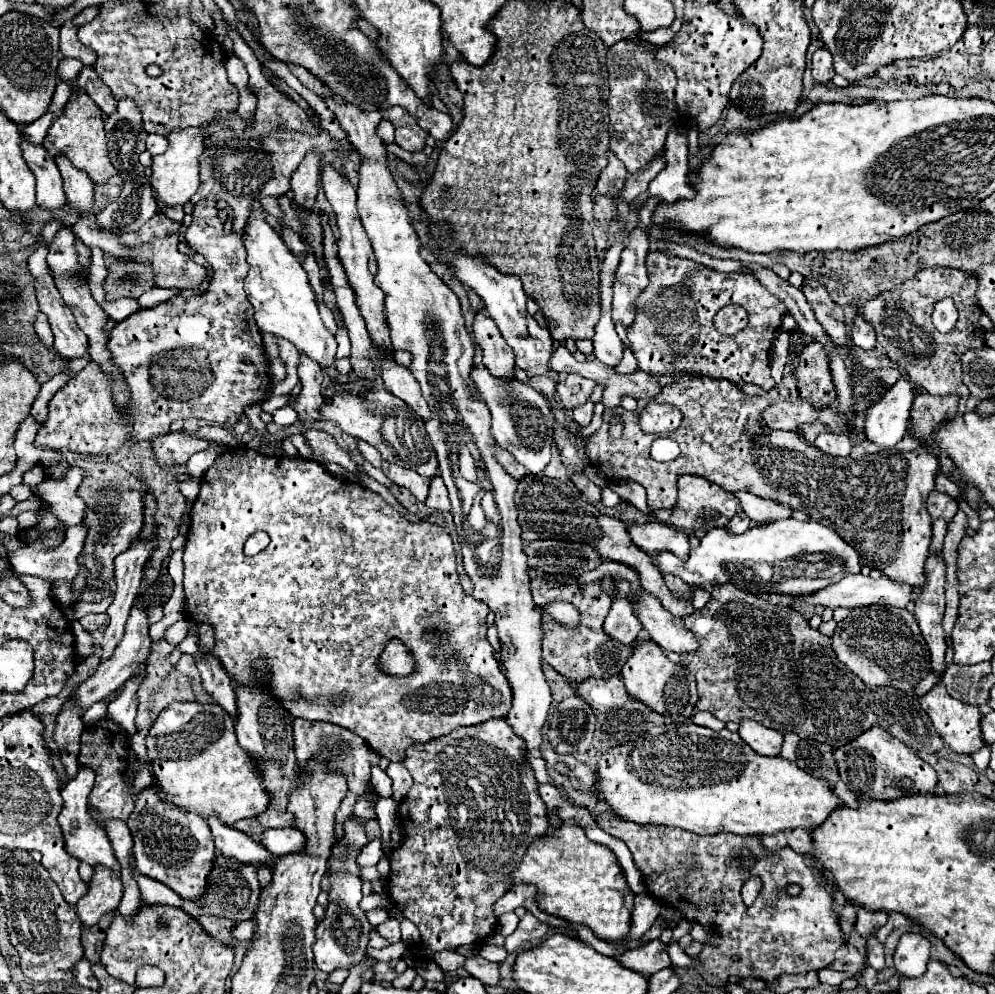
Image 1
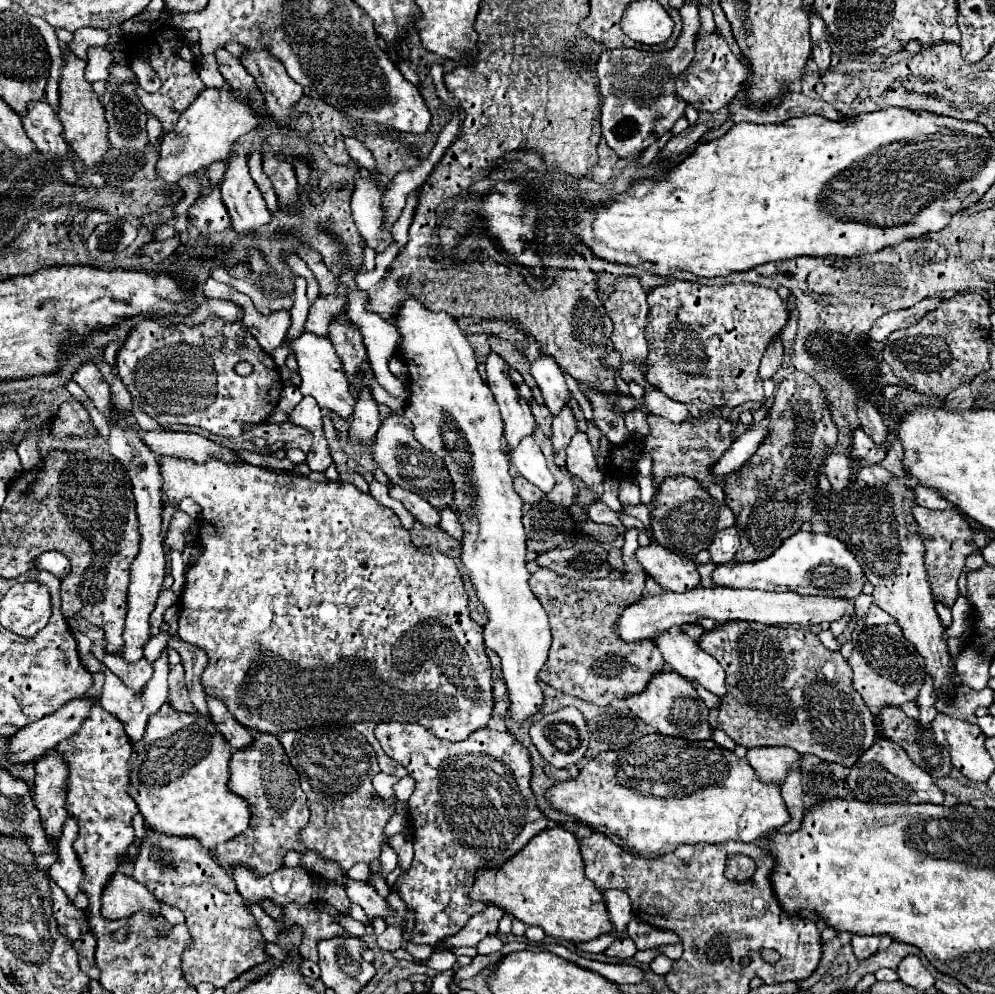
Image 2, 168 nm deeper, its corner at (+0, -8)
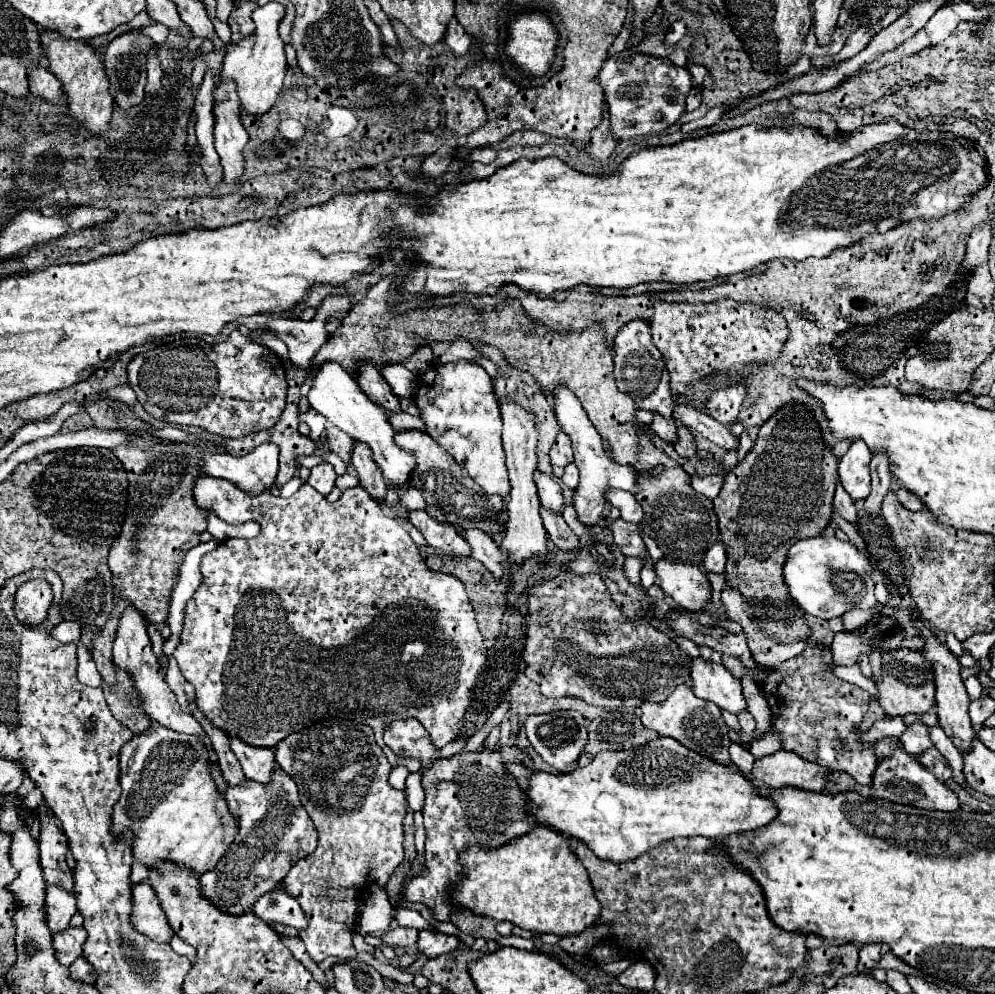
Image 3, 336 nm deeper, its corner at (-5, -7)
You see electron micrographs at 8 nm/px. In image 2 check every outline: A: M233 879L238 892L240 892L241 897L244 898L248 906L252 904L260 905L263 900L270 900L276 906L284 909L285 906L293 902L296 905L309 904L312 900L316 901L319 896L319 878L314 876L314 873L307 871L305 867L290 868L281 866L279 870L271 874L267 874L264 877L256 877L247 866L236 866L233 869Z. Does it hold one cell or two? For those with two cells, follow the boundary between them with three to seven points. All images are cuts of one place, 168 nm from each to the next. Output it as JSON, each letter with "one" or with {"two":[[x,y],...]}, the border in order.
{"A":"one"}

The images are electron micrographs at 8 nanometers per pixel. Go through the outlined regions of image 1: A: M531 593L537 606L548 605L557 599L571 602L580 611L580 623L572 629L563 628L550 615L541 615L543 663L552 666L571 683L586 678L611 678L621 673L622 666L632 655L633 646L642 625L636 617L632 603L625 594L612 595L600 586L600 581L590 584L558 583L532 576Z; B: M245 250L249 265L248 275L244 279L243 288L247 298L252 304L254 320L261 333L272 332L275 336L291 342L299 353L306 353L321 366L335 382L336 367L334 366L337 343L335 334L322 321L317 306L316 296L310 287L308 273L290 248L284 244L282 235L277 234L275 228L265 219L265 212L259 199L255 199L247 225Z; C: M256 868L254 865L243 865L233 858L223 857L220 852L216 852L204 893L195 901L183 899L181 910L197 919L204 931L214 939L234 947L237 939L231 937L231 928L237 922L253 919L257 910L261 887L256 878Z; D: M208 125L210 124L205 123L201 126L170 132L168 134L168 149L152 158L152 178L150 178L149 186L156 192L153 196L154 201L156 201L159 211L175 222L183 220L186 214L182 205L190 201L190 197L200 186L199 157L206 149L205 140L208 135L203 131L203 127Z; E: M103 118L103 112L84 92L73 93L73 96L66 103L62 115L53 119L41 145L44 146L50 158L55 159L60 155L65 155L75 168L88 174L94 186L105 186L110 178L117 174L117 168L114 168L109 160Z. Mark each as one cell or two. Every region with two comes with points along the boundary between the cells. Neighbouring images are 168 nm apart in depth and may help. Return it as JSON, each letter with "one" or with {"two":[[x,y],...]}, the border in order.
{"A":{"two":[[615,595],[610,602],[602,628],[610,637],[620,643],[631,645]]},"B":"one","C":{"two":[[197,919],[202,914],[211,914],[223,916],[235,922]]},"D":{"two":[[157,204],[161,203],[167,207],[177,203],[181,205]]},"E":"one"}

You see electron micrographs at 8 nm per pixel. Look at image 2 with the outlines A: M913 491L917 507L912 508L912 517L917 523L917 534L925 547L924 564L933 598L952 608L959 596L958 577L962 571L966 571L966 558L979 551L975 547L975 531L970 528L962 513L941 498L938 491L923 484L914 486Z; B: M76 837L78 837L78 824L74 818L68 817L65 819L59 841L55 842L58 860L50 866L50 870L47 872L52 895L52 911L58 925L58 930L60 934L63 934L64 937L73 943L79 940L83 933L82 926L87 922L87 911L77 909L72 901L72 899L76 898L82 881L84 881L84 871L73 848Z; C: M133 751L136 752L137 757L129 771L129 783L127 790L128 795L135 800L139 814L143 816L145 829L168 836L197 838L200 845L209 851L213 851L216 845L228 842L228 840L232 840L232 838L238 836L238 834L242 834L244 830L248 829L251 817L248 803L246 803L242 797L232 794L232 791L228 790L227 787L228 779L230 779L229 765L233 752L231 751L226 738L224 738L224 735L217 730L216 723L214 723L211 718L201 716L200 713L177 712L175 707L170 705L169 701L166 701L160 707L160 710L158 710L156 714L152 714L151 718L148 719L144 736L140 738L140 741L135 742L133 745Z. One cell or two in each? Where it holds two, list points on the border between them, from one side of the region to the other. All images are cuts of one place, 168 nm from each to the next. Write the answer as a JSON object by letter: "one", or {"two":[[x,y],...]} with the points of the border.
{"A":{"two":[[917,507],[923,506],[933,509],[953,508]]},"B":{"two":[[49,879],[61,889],[71,900]]},"C":"one"}

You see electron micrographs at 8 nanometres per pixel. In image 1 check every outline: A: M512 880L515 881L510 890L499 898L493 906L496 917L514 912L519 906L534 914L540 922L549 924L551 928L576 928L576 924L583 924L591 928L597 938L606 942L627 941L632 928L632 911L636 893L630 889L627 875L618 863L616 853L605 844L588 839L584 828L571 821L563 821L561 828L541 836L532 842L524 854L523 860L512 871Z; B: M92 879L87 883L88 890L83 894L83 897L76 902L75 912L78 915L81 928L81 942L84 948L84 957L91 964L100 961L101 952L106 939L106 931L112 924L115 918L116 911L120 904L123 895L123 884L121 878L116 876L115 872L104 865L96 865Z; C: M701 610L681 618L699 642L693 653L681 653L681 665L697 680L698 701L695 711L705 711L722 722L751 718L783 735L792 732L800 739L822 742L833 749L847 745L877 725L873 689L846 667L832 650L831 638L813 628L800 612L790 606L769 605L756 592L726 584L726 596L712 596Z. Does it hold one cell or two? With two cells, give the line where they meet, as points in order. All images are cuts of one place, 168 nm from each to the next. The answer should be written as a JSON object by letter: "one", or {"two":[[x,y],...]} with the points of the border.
{"A":{"two":[[515,881],[525,881],[535,887],[536,904],[541,909],[575,924]]},"B":{"two":[[115,911],[107,911],[93,925],[83,926]]},"C":"one"}

